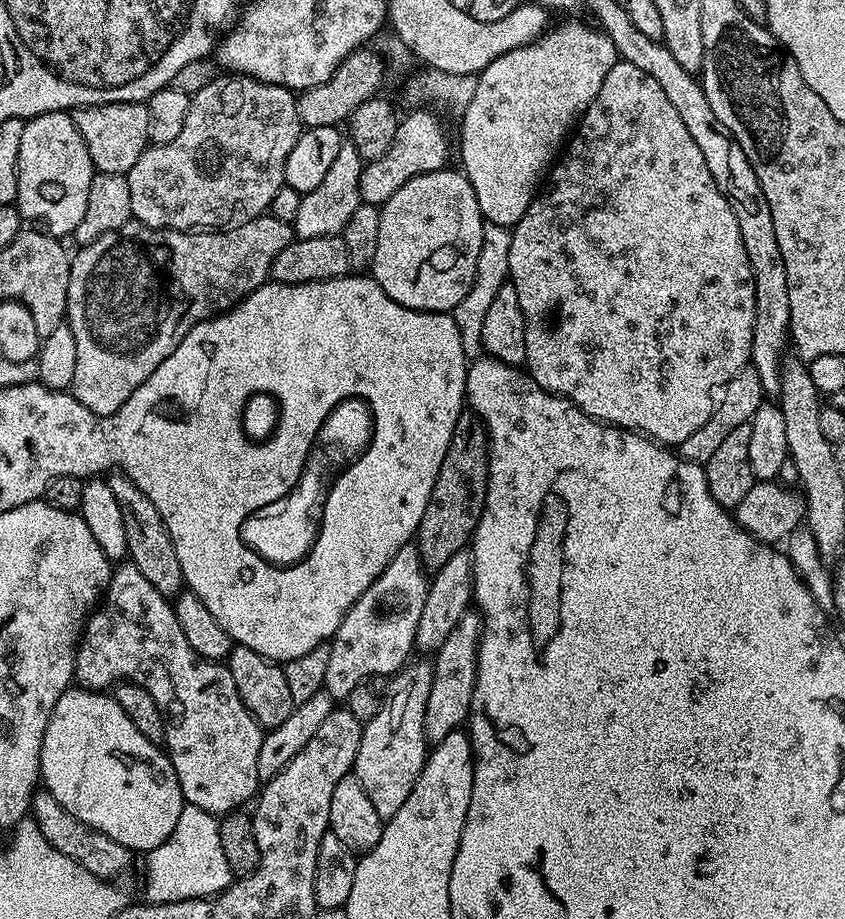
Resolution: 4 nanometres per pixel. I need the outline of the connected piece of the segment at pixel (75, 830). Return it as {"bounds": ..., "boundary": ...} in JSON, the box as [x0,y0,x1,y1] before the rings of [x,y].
{"bounds":[31,790,134,882],"boundary":[[[40,790],[35,793],[31,800],[31,815],[34,817],[38,830],[42,830],[42,838],[58,850],[58,854],[66,854],[78,866],[90,870],[99,880],[109,882],[119,881],[119,876],[124,876],[132,868],[134,853],[132,849],[114,842],[106,834],[86,826],[86,822],[78,822],[74,814],[70,814],[62,805],[53,798],[47,790]]]}

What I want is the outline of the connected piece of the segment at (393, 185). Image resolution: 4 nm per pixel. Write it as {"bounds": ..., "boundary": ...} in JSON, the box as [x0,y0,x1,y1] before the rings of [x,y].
{"bounds":[360,106,448,205],"boundary":[[[420,106],[408,117],[401,119],[396,126],[394,143],[382,158],[367,161],[360,179],[360,198],[365,204],[381,205],[410,182],[418,174],[430,174],[434,170],[445,167],[448,161],[448,132],[444,124],[435,116],[435,111]]]}

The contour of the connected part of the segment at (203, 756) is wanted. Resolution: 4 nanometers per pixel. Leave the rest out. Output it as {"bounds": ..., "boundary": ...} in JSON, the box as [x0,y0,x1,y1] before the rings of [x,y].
{"bounds":[74,562,264,814],"boundary":[[[131,562],[113,567],[106,599],[84,625],[76,650],[74,680],[79,687],[89,690],[108,690],[117,682],[131,681],[150,692],[159,708],[166,710],[172,765],[187,803],[213,814],[227,814],[243,809],[244,803],[259,793],[262,781],[258,778],[258,750],[262,750],[264,741],[260,723],[246,710],[242,698],[238,698],[238,686],[234,686],[227,666],[194,654],[186,634],[182,634],[182,626],[178,626],[175,607],[150,586],[150,581]]]}

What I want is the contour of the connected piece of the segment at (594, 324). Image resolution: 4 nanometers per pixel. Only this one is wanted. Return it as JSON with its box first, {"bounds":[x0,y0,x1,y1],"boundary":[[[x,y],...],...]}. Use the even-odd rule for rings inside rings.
{"bounds":[508,59,756,446],"boundary":[[[617,59],[616,65],[610,70],[610,74],[606,74],[606,79],[602,82],[601,88],[598,89],[598,94],[594,94],[590,106],[575,125],[574,135],[567,141],[562,155],[553,163],[546,177],[546,183],[532,197],[526,214],[522,214],[520,221],[512,228],[508,279],[518,294],[518,306],[522,306],[522,314],[529,323],[526,330],[526,354],[524,355],[524,364],[528,375],[531,376],[538,387],[545,388],[553,396],[564,396],[571,404],[577,404],[587,416],[599,420],[602,424],[627,428],[630,432],[639,432],[647,436],[648,439],[656,441],[657,444],[678,446],[682,442],[686,442],[686,438],[690,438],[690,434],[694,434],[694,430],[702,430],[702,426],[706,426],[714,407],[714,397],[723,390],[726,382],[730,382],[730,378],[734,378],[734,374],[738,374],[738,370],[749,367],[752,358],[756,295],[754,294],[754,278],[750,270],[750,262],[746,258],[746,246],[742,246],[742,234],[738,230],[734,210],[730,206],[730,202],[726,202],[726,198],[722,198],[722,190],[718,190],[718,186],[714,186],[714,178],[710,174],[709,168],[706,167],[706,158],[702,158],[702,150],[698,150],[694,138],[690,138],[690,130],[686,130],[685,123],[678,116],[678,110],[674,110],[674,105],[670,102],[670,98],[666,98],[662,86],[658,86],[658,82],[654,82],[654,78],[650,78],[650,74],[646,74],[646,70],[638,70],[638,66],[634,66],[625,60]],[[555,312],[556,324],[540,324],[547,316],[552,316]]]}

